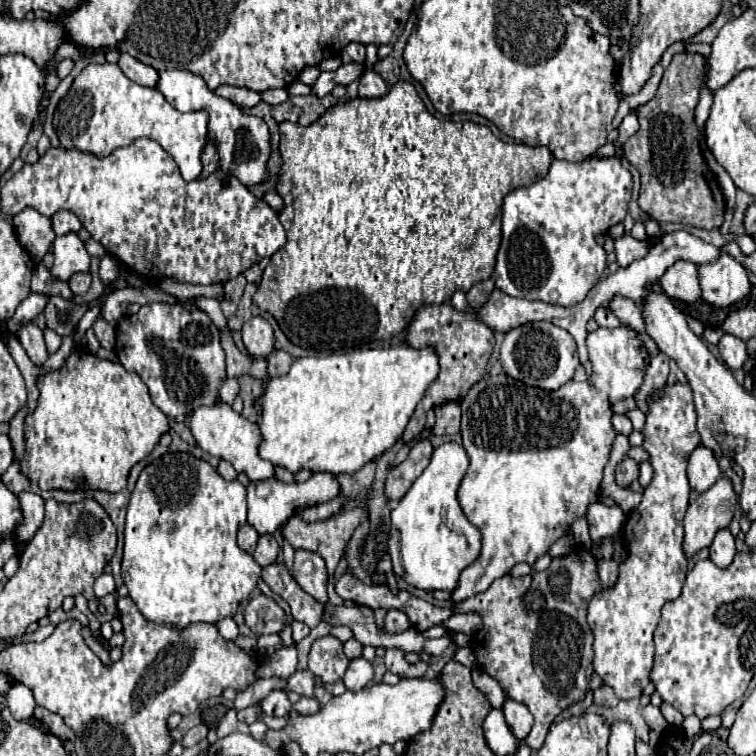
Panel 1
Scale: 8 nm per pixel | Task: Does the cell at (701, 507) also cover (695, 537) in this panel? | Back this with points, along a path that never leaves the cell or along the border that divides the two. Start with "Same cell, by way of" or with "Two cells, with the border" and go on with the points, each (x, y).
Same cell, by way of (698, 519), (692, 535)

